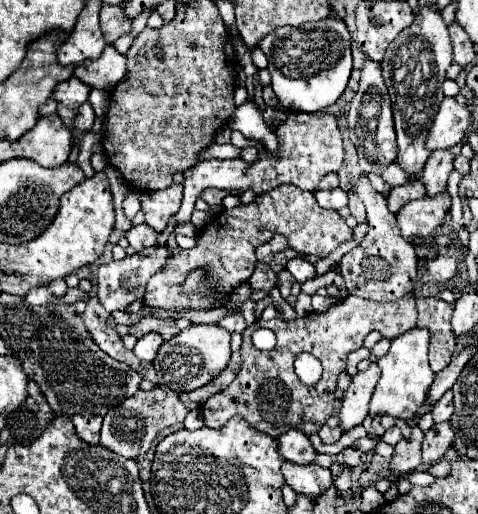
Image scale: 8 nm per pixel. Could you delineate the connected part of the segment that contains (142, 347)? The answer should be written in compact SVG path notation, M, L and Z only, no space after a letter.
M148 333L142 339L138 339L138 343L134 347L134 355L144 363L152 363L160 345L162 345L162 337L158 333Z

